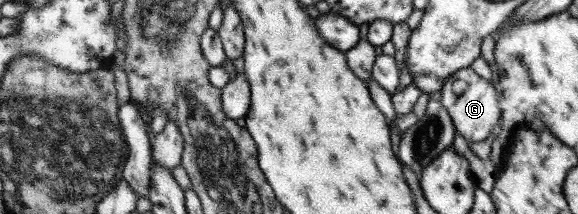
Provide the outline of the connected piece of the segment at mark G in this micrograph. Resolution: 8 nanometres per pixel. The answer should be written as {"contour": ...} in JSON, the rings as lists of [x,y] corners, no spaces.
{"contour":[[[466,68],[447,79],[439,93],[442,95],[441,101],[453,118],[458,133],[467,142],[483,141],[491,137],[491,133],[497,135],[501,126],[502,108],[500,93],[493,83],[485,81],[472,68]]]}

